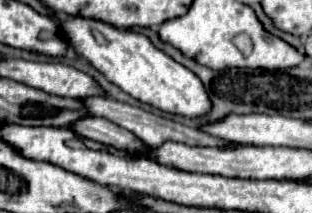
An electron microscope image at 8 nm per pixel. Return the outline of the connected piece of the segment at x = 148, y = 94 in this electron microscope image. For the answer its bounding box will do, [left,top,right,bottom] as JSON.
[63,18,211,118]

